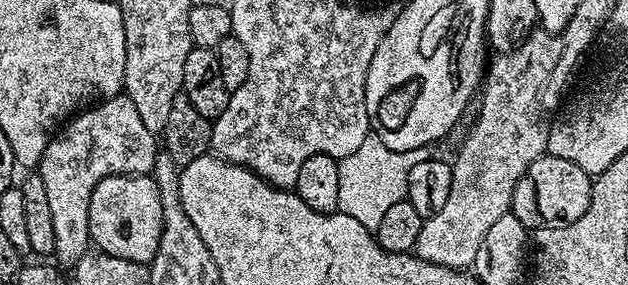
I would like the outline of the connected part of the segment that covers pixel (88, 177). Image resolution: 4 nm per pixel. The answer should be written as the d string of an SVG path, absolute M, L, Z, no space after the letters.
M123 93L80 110L62 130L52 136L38 163L37 173L41 181L45 181L45 193L49 196L49 209L53 213L54 258L60 259L60 264L74 265L89 250L89 199L93 197L93 189L97 189L102 179L111 179L116 177L115 175L150 176L155 170L156 154L156 132L141 125L141 116L137 114L133 101L129 101Z

